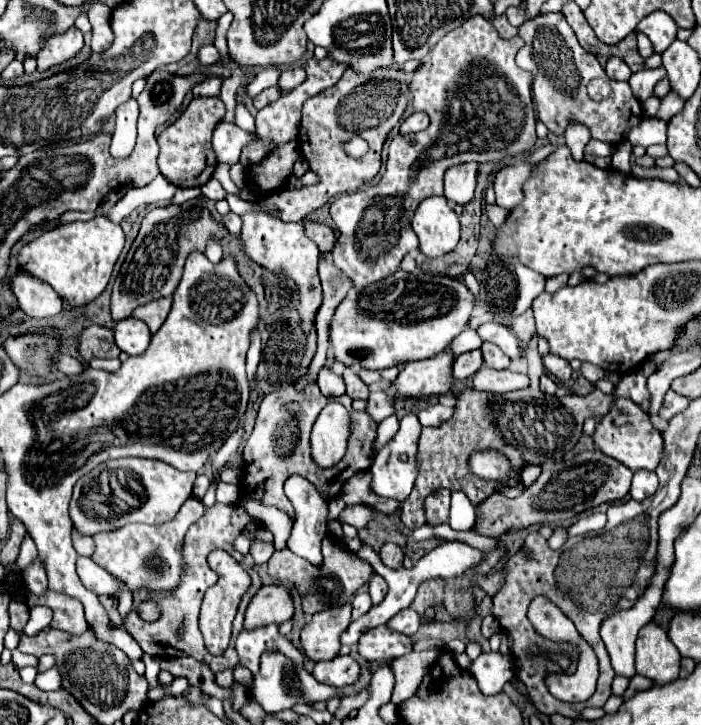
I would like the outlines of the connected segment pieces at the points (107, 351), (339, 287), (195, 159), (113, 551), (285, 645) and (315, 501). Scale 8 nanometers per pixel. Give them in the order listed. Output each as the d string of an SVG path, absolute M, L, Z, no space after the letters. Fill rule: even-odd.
M89 326L79 336L79 352L85 362L93 358L117 358L121 354L113 332L105 326Z
M325 260L319 262L319 278L323 284L323 304L317 312L317 320L315 320L315 328L317 328L317 352L309 364L307 376L299 380L297 388L305 388L309 382L313 382L317 378L317 372L321 366L325 366L325 358L327 358L327 348L329 348L329 328L331 328L331 318L337 310L337 306L341 304L341 300L347 296L351 284L349 280L333 266L333 262Z
M193 98L187 110L179 116L179 120L175 120L157 136L157 144L159 144L157 164L161 174L169 182L173 182L179 188L195 188L195 186L203 186L213 176L217 158L211 148L211 134L213 128L221 122L223 114L225 114L225 106L221 98Z
M191 496L189 500L185 500L177 516L167 524L127 524L111 532L97 532L93 534L95 552L91 558L121 584L125 584L129 592L143 588L147 588L149 592L173 592L179 586L183 574L183 538L189 526L203 516L203 508L205 506Z
M263 626L257 630L243 630L237 638L237 654L241 666L249 668L253 674L259 672L259 662L263 652L281 652L295 662L297 668L303 668L303 654L297 650L285 636L279 634L277 626Z
M289 476L285 480L285 496L291 500L293 508L295 508L295 524L291 530L291 536L287 540L287 546L291 552L295 552L297 556L313 562L313 564L321 564L321 540L327 534L327 500L319 494L319 490L303 476Z

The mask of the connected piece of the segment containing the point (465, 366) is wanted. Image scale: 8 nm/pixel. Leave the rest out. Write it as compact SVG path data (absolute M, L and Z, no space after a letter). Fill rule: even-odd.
M471 350L471 352L465 352L461 356L457 356L453 360L453 378L457 380L463 380L463 378L469 378L473 376L479 368L483 366L483 356L479 350Z

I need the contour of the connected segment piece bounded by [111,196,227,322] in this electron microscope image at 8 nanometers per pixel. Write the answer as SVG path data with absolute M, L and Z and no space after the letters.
M203 196L191 198L179 206L169 204L151 210L143 218L141 230L113 284L113 294L111 294L113 320L117 322L121 318L131 316L133 310L145 302L171 296L181 280L185 258L193 250L205 250L209 234L217 234L217 238L223 238L227 234L227 228L211 218L207 200Z

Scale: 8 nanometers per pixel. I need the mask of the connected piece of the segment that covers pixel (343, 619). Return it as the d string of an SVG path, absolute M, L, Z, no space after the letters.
M351 604L319 612L301 630L303 652L313 660L329 660L339 654L339 636L351 622Z

